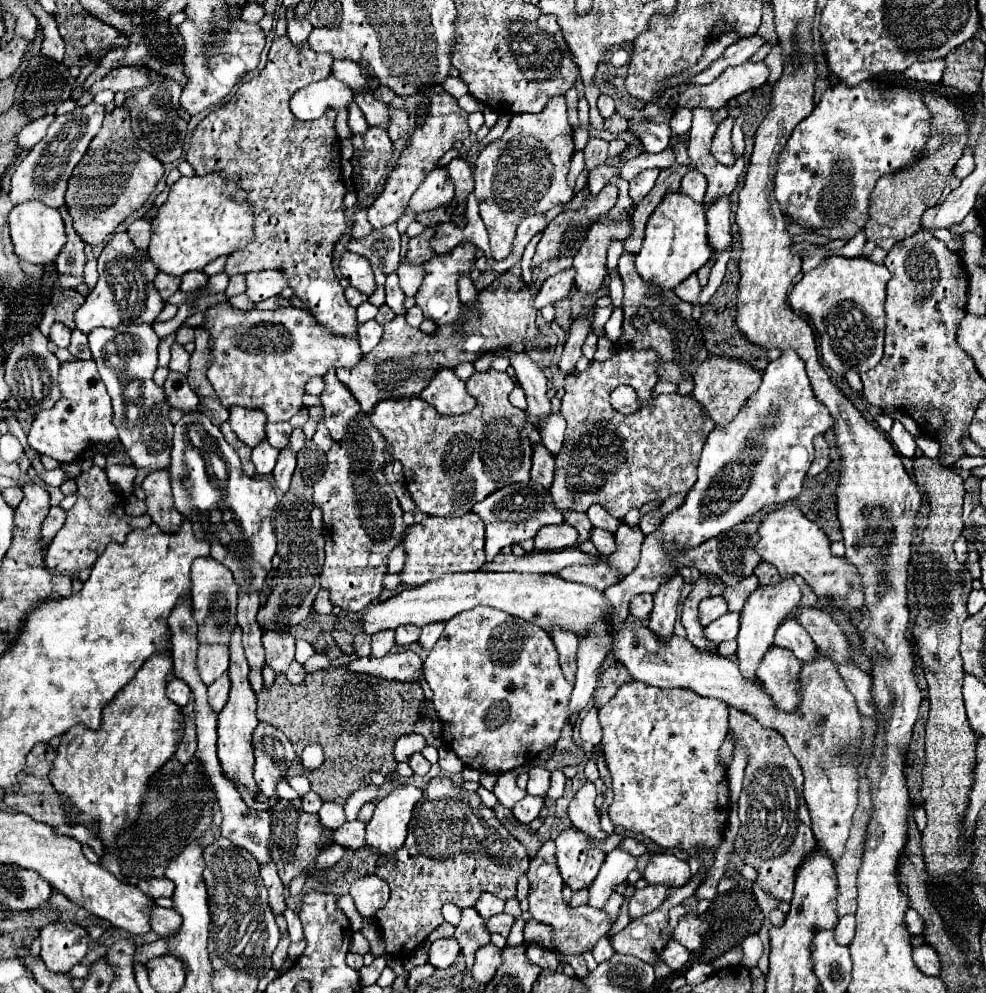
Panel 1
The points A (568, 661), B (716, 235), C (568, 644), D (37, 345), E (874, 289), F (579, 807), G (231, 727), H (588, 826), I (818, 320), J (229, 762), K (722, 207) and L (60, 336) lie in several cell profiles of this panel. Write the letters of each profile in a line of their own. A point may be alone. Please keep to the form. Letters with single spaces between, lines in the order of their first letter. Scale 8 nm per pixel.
A C
B K
D
E I
F H
G J
L

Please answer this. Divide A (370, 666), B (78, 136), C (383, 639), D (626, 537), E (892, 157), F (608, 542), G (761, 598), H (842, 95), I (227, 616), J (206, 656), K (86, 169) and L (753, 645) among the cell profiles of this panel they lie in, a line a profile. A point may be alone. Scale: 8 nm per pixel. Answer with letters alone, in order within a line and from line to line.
A
B
C
D
E H
F
G L
I
J
K

